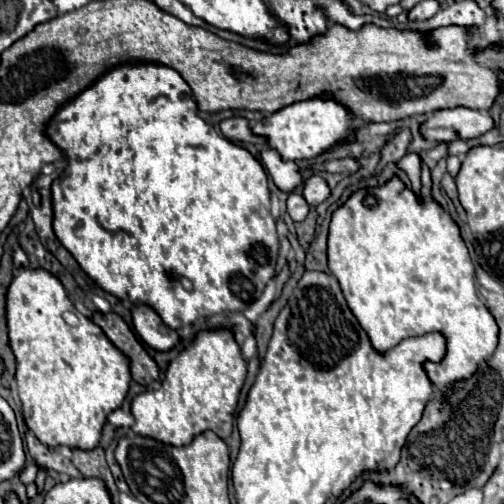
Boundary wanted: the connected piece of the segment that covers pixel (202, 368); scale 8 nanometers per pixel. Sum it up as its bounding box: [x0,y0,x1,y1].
[130,328,248,446]

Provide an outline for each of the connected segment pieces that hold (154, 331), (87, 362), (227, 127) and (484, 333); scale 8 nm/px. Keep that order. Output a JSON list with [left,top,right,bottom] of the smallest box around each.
[[132,304,180,350],[6,268,128,450],[222,116,268,146],[328,166,498,386]]

